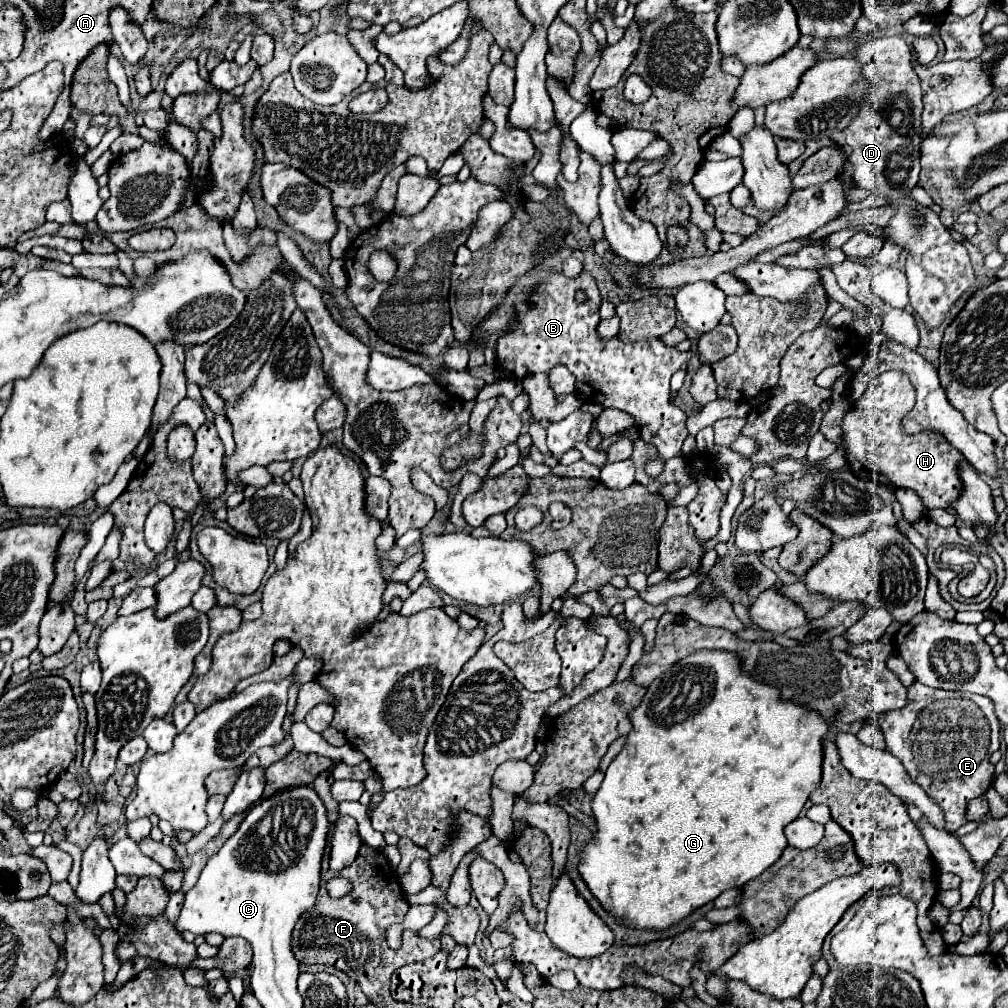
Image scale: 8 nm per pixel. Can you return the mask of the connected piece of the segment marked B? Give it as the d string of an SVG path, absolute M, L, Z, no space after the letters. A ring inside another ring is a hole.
M550 273L546 283L542 283L534 293L532 293L534 303L524 305L518 303L518 321L516 329L510 335L500 337L496 345L496 355L498 355L498 367L500 373L508 379L524 379L532 373L538 371L548 371L554 365L566 365L568 371L576 377L576 393L590 403L602 403L604 407L614 407L626 411L640 429L650 427L650 439L644 439L648 445L654 445L658 451L658 457L654 461L646 463L646 473L650 477L658 477L664 471L666 459L672 455L680 455L682 443L688 437L686 429L686 413L680 407L674 407L670 401L670 377L690 359L688 353L680 353L674 347L666 347L660 339L648 339L644 343L624 343L618 337L612 341L602 341L598 337L598 309L602 303L602 297L598 293L598 287L589 273L581 273L574 279L568 279L564 275ZM576 291L582 291L586 295L584 303L576 303Z

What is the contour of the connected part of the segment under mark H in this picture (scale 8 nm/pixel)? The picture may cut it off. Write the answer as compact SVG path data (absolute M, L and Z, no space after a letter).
M902 371L878 375L864 391L860 403L852 405L844 417L846 457L852 473L860 479L882 483L886 487L912 489L928 509L950 507L960 495L958 461L962 455L944 443L940 435L904 435L900 427L904 415L914 407L914 387Z

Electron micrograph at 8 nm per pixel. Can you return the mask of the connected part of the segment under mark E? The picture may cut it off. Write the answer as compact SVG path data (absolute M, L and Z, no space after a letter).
M918 681L908 689L910 701L900 711L886 711L884 715L876 715L874 721L882 727L886 739L886 751L896 755L908 775L926 791L930 799L934 799L944 811L944 831L954 833L958 827L968 823L966 805L974 797L980 797L990 787L990 777L994 773L994 765L988 763L990 755L1000 747L1000 721L994 715L992 701L968 691L942 691L924 687Z

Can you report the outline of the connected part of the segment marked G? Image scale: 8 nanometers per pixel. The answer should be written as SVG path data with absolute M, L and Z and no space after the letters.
M698 651L698 653L688 655L688 659L684 659L682 665L700 663L700 683L694 683L694 687L686 685L684 691L680 691L676 697L672 697L672 693L666 693L664 683L662 683L656 689L656 699L660 699L660 703L654 707L654 711L630 713L634 729L630 731L624 749L610 763L606 777L592 799L592 815L596 819L596 833L582 847L578 855L580 857L578 873L582 881L586 883L586 887L600 901L600 905L610 915L616 917L618 923L626 923L632 929L646 929L646 931L670 929L672 925L680 923L690 913L694 913L694 909L706 905L708 901L714 901L722 891L730 887L740 889L748 881L762 875L774 861L778 861L778 857L788 845L788 841L784 839L784 827L800 815L804 803L808 801L808 795L820 785L820 773L822 773L820 739L828 733L828 723L824 723L820 715L812 715L812 711L804 711L804 707L796 707L796 703L782 701L780 691L776 691L774 687L756 683L750 675L740 673L740 659L736 659L736 655L728 655L728 651Z

